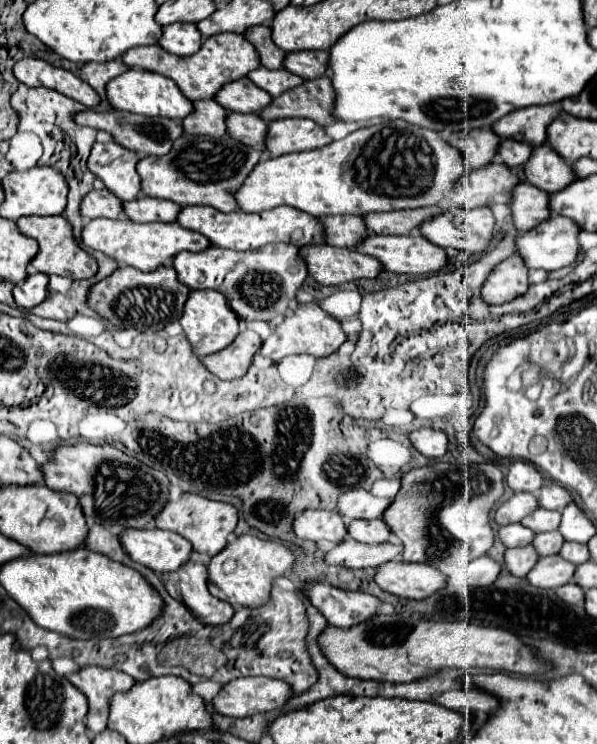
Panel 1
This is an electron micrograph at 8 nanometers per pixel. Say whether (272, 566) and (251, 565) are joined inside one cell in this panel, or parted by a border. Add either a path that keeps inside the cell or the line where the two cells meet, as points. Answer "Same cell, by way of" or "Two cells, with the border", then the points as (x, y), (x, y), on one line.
Same cell, by way of (271, 562)

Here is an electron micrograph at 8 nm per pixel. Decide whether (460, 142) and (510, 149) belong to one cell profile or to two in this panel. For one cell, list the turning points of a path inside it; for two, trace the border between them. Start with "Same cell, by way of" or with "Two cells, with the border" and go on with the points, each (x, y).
Two cells, with the border (496, 160), (498, 145), (501, 145), (502, 139)

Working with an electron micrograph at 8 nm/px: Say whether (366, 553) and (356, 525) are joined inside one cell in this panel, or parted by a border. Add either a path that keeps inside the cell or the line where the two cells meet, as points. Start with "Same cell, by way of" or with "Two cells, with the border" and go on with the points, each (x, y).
Two cells, with the border (348, 537), (354, 538), (359, 542), (364, 542), (367, 544), (382, 544), (385, 542), (395, 541)

